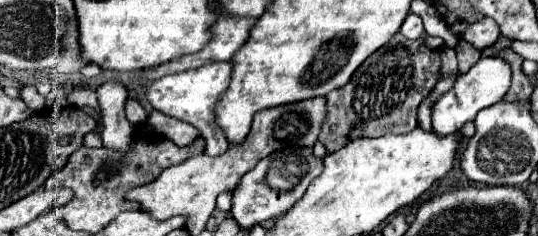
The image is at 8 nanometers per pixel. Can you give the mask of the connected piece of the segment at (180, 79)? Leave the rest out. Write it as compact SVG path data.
M212 62L212 64L200 66L196 70L186 70L186 72L180 72L180 74L164 76L164 78L160 78L160 80L156 80L148 86L146 100L152 104L154 110L158 110L166 116L178 118L182 122L188 122L194 128L198 128L204 142L206 142L204 154L220 156L228 150L228 142L224 138L224 132L214 122L214 104L220 98L220 94L228 88L230 72L232 72L230 62Z

